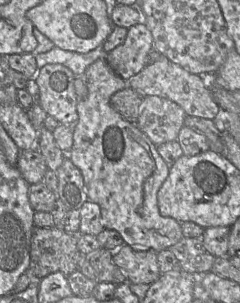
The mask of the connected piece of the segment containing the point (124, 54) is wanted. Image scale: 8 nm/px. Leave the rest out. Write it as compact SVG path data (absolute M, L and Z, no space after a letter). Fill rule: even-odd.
M138 23L127 29L125 41L108 52L105 61L114 73L127 81L149 63L152 50L151 32L144 23Z

